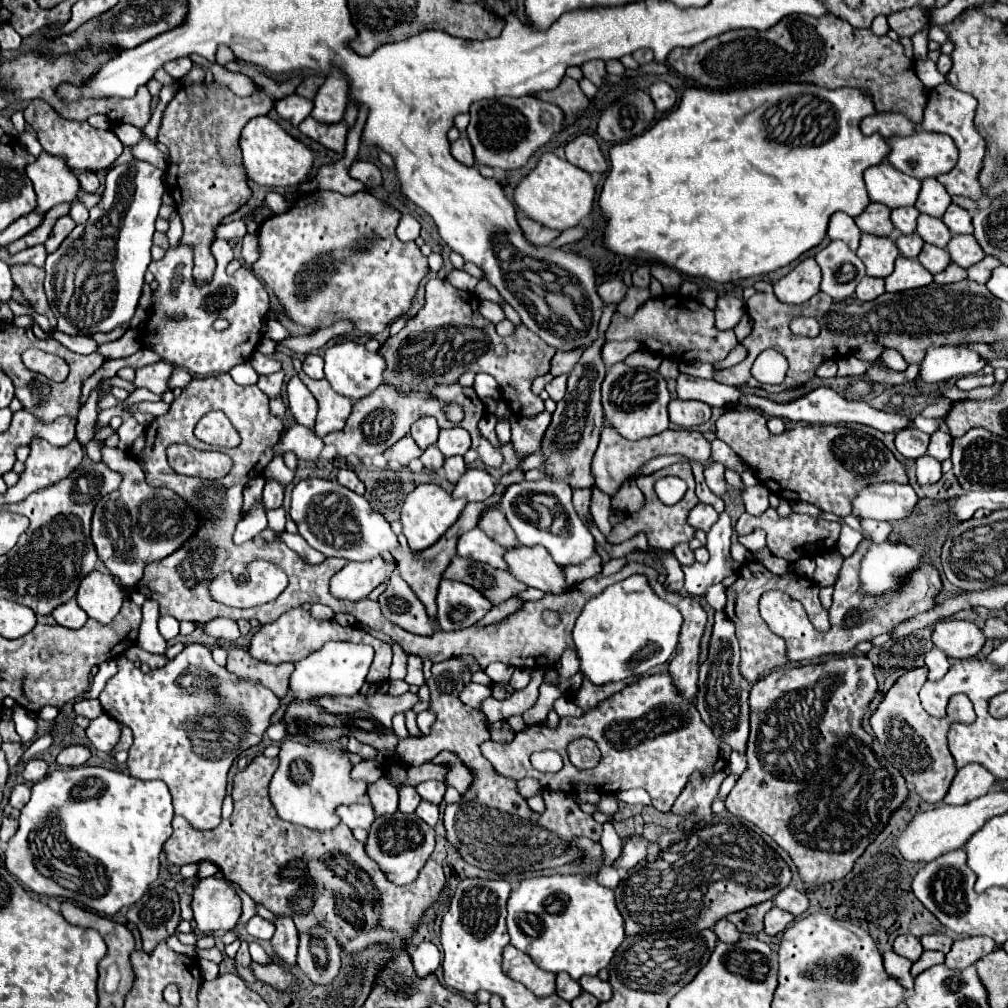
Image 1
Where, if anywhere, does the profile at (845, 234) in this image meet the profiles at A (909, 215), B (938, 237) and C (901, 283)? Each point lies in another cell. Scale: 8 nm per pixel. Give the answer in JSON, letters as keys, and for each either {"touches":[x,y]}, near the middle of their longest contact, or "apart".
{"A":"apart","B":"apart","C":"apart"}

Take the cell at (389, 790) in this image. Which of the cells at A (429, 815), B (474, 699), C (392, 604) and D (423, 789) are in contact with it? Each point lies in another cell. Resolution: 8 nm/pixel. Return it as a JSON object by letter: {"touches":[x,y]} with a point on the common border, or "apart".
{"A":"apart","B":"apart","C":"apart","D":"apart"}

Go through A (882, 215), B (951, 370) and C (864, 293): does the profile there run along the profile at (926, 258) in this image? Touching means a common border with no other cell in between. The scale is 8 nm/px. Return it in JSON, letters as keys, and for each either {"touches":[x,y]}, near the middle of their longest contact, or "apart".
{"A":"apart","B":"apart","C":"apart"}

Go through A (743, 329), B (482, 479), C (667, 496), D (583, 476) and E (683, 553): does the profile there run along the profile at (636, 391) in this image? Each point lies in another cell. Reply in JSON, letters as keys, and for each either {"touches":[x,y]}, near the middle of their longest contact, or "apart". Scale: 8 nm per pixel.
{"A":"apart","B":"apart","C":"apart","D":{"touches":[600,397]},"E":"apart"}

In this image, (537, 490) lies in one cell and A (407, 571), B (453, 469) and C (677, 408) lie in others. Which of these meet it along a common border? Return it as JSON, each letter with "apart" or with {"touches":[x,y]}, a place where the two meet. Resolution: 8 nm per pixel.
{"A":{"touches":[504,491]},"B":"apart","C":"apart"}

